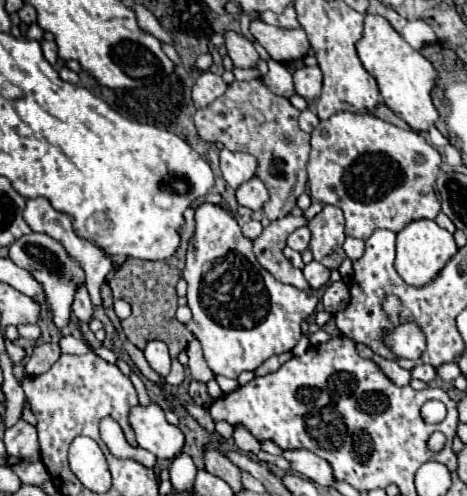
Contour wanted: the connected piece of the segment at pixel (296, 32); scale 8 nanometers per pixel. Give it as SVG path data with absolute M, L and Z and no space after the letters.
M259 18L251 20L249 24L251 34L255 40L269 52L269 56L277 62L289 62L289 60L299 60L307 54L309 42L307 36L301 28L279 28L279 26L269 26L261 22Z

